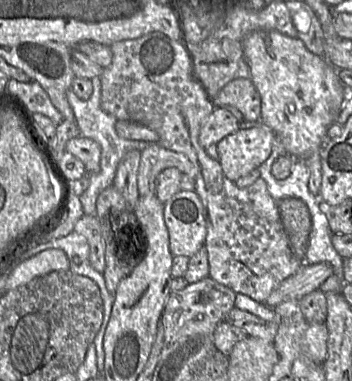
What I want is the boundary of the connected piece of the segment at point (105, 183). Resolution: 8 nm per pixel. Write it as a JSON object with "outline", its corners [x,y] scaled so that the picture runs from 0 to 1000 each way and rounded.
{"outline":[[[284,199],[264,202],[259,207],[264,239],[250,262],[230,262],[222,252],[196,231],[188,241],[188,255],[196,276],[202,278],[210,312],[230,344],[230,357],[256,362],[273,370],[287,386],[284,404],[284,446],[273,457],[247,457],[256,480],[250,493],[224,514],[233,535],[236,556],[241,564],[273,564],[273,530],[284,507],[318,486],[327,454],[335,444],[338,428],[349,409],[372,394],[406,396],[426,375],[395,367],[358,367],[341,362],[327,344],[327,323],[332,312],[301,297],[287,283],[287,207]]]}

